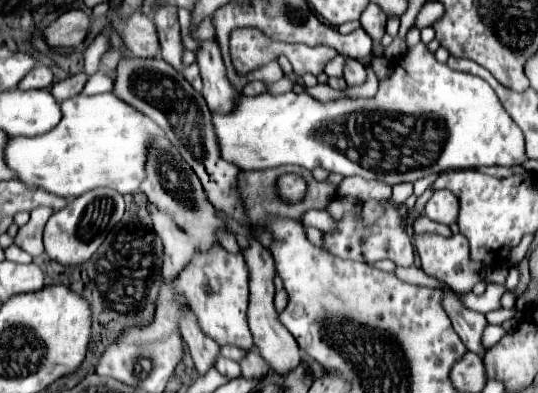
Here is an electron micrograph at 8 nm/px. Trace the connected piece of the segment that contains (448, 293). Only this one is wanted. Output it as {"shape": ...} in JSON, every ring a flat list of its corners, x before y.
{"shape":[[443,285,441,293,443,293,443,309,445,309,447,317,451,319,453,329,461,337,463,345,469,351,473,351,473,353,481,353,483,351,483,347,481,347,481,333,483,333,483,329,487,325,485,315,479,313,479,311,467,309,459,301,459,297,455,295,455,291,449,285]]}

